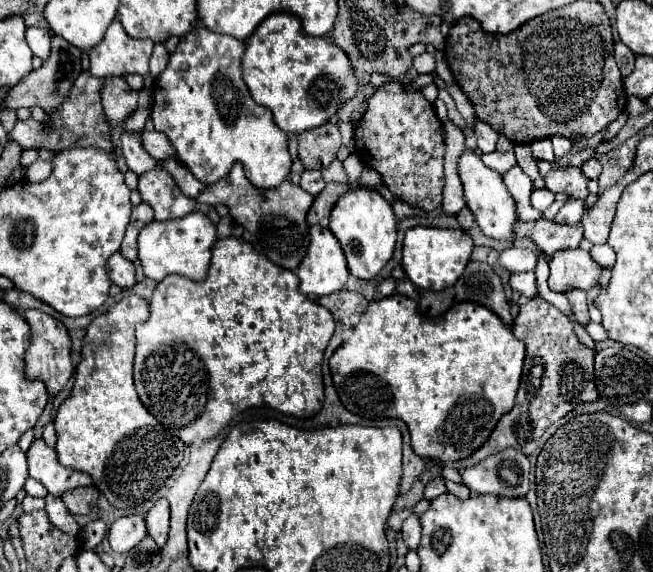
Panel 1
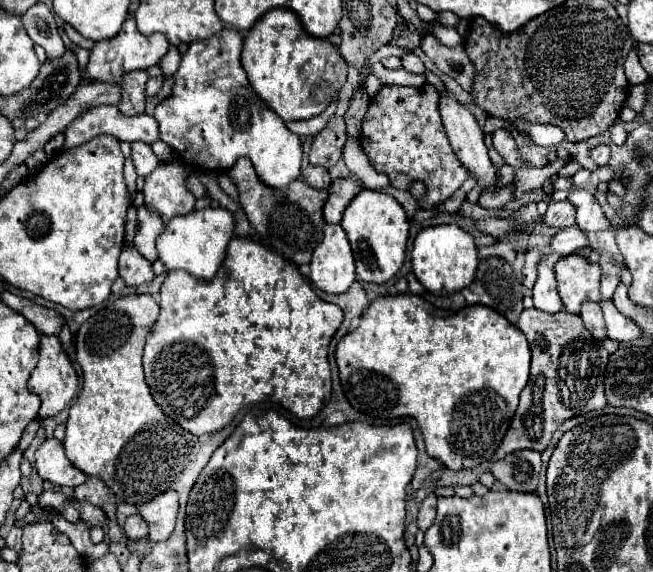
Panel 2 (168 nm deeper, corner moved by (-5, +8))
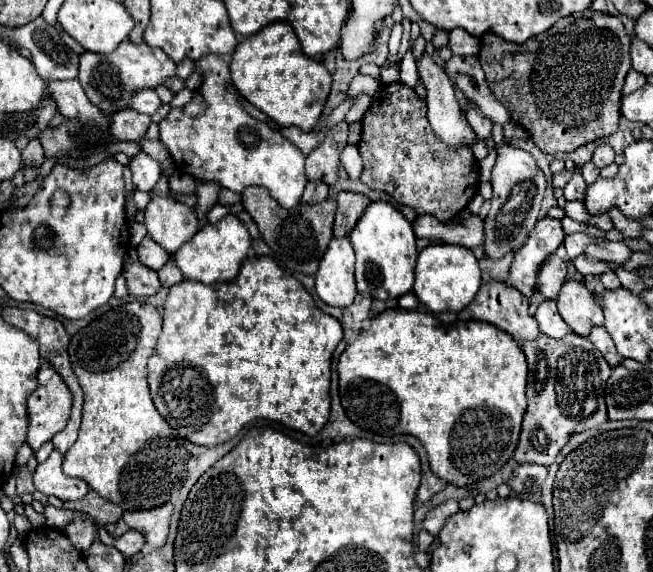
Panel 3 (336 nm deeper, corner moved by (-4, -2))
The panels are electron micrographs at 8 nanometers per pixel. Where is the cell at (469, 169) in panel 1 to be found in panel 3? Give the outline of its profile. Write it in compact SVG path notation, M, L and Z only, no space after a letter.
M422 52L422 56L418 58L418 76L420 76L420 80L422 80L422 84L426 86L426 92L428 92L426 104L428 104L428 120L432 124L432 130L448 146L460 146L464 142L468 142L472 146L476 134L470 128L470 124L462 118L462 108L460 108L460 104L454 96L454 86L452 86L448 74L444 72L444 68L434 64L434 60L426 52Z

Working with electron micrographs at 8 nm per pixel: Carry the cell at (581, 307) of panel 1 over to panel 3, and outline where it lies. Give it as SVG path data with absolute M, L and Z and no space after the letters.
M596 326L596 328L592 328L592 332L590 332L590 342L604 354L604 358L608 360L608 364L614 368L614 366L620 366L622 364L622 360L624 360L624 356L620 356L618 352L616 352L616 346L614 346L614 342L612 342L612 338L608 336L608 332L606 332L606 328L602 328L602 326Z

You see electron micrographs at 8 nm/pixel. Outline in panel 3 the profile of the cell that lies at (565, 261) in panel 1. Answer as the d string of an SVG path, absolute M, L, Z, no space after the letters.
M570 280L562 286L558 298L558 310L570 330L578 336L588 336L594 326L604 326L604 314L594 304L594 296L582 282Z

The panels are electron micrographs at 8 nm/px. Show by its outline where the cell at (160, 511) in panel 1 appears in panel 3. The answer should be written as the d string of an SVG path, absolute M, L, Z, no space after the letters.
M168 502L168 504L162 504L160 508L152 508L152 510L124 512L124 522L132 530L142 532L148 546L160 548L168 536L170 516L172 516L172 504Z

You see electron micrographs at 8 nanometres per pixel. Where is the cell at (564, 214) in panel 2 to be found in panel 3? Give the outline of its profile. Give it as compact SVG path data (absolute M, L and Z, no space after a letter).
M542 218L532 230L524 248L514 252L514 262L510 266L506 284L520 290L524 298L530 300L530 296L536 292L536 278L540 266L546 262L548 256L556 252L562 240L564 240L564 230L560 220Z

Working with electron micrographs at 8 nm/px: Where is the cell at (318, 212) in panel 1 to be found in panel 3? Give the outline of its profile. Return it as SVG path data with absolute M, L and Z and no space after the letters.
M338 192L338 212L334 220L334 236L348 236L364 210L368 208L370 198L364 194L354 194L354 192Z

